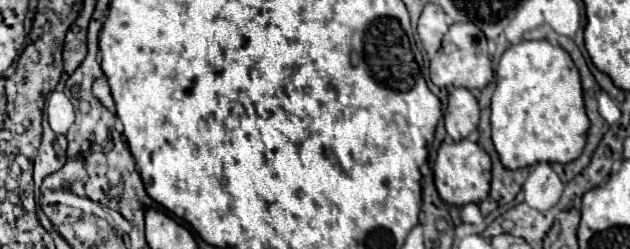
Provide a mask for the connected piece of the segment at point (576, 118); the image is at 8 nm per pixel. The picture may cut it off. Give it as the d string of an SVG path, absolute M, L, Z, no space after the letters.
M521 40L509 46L497 64L497 88L491 98L491 138L509 170L517 170L535 162L571 162L575 160L587 138L589 118L585 114L579 70L571 56L547 40Z

